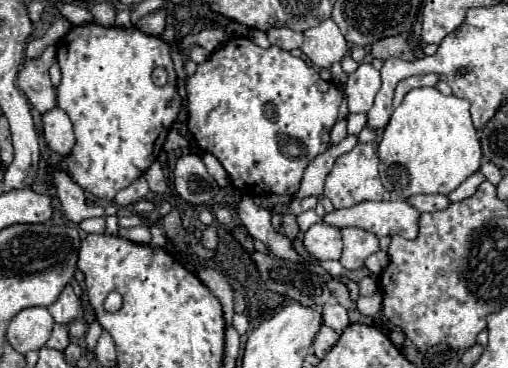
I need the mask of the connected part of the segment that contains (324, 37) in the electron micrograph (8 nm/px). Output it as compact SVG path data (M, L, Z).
M323 20L319 26L305 32L301 50L315 66L331 68L333 62L339 62L347 54L347 40L333 20Z

